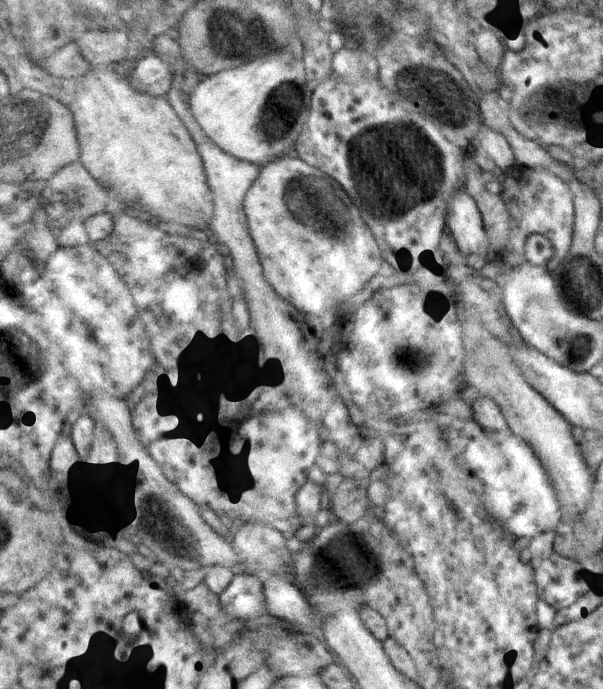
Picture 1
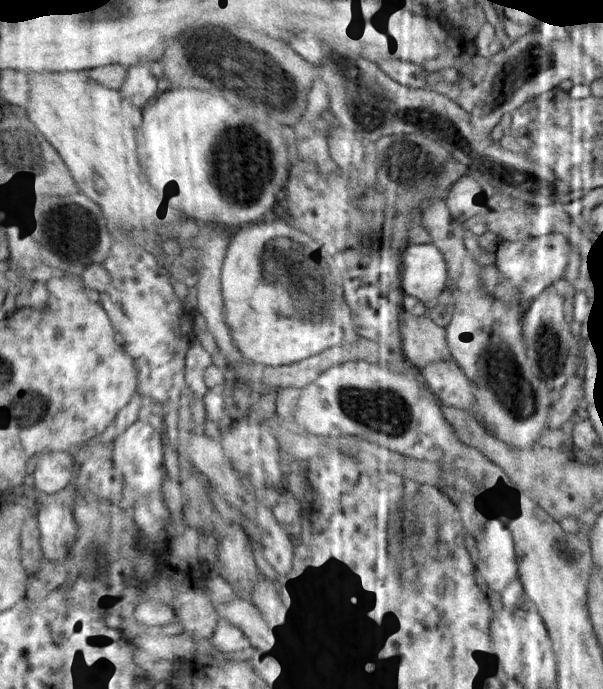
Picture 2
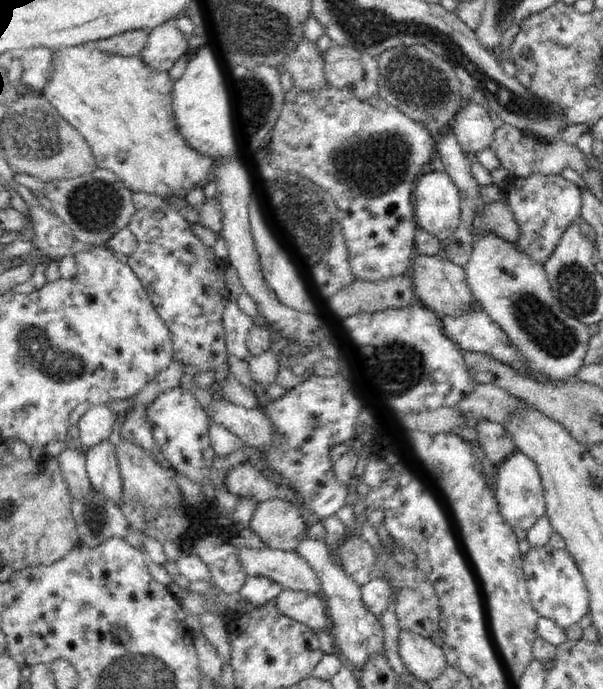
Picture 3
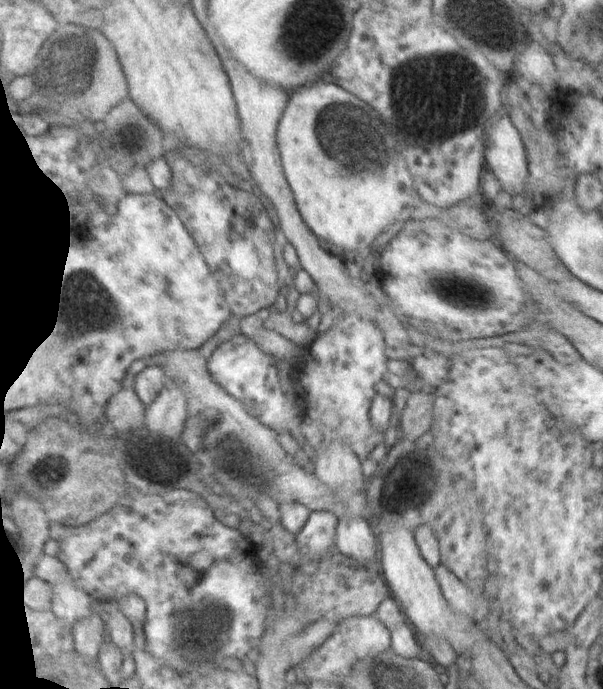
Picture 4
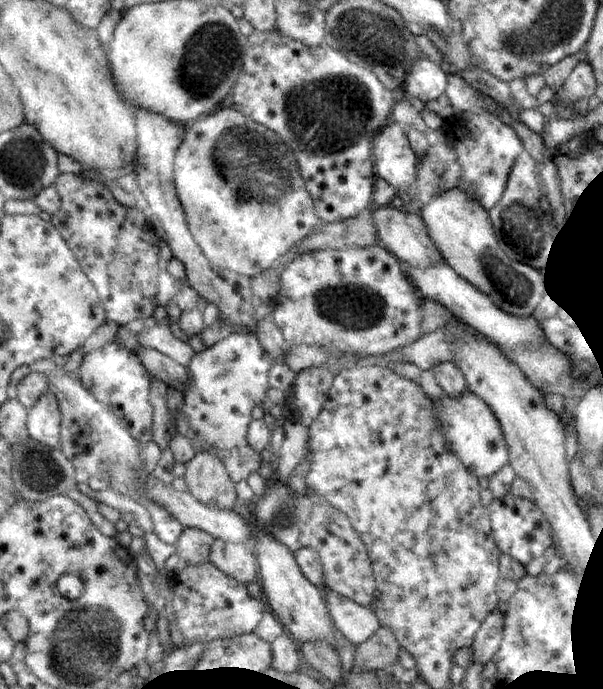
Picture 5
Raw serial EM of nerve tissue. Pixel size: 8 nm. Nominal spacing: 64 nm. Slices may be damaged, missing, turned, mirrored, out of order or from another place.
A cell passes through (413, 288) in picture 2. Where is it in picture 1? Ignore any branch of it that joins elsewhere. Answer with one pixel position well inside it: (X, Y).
(468, 227)

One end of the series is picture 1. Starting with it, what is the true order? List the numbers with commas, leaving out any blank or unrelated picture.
1, 4, 5, 3, 2

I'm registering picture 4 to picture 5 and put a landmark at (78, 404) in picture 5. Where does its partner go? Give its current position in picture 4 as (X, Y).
(207, 399)

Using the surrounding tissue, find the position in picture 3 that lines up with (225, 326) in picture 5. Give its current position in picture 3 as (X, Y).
(305, 369)

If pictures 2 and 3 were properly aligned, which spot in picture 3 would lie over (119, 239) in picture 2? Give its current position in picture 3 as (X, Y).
(143, 202)

